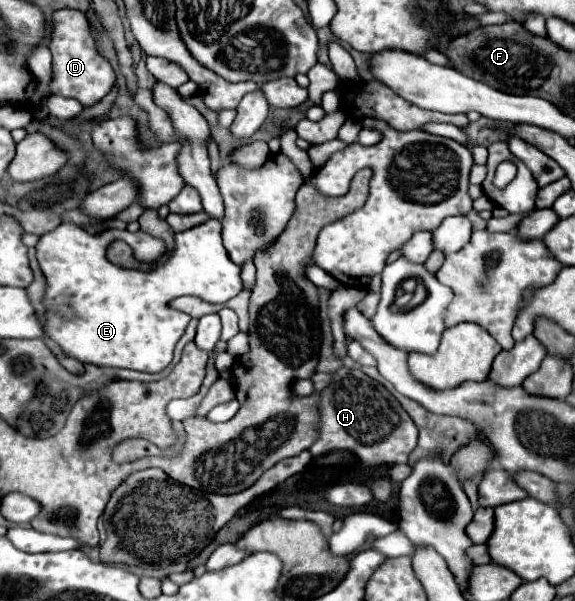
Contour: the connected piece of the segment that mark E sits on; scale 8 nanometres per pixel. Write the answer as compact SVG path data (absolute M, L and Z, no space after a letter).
M210 218L208 222L190 228L186 232L176 234L174 250L166 258L164 264L158 264L152 270L140 268L122 268L112 264L106 258L106 248L115 240L125 241L132 246L136 260L140 262L154 262L166 252L162 240L156 240L144 232L129 232L110 229L98 236L88 234L76 224L60 224L56 230L44 234L42 240L36 244L36 258L40 270L46 278L46 292L44 292L44 336L56 342L64 356L76 358L82 364L94 366L114 366L114 368L130 368L140 372L160 372L172 362L172 352L176 342L182 338L190 318L182 312L176 312L168 306L170 300L190 294L198 296L206 302L226 302L234 298L242 290L240 282L240 266L236 266L228 256L226 248L222 246L220 238L220 220Z

